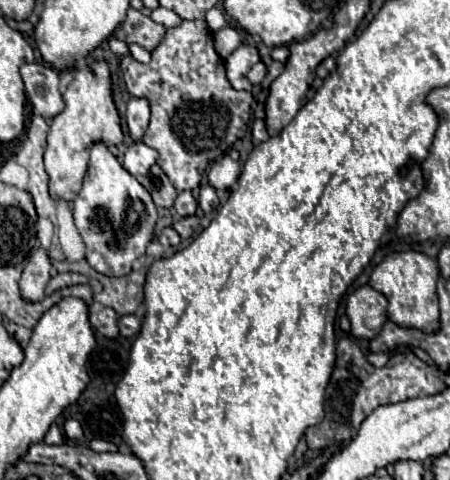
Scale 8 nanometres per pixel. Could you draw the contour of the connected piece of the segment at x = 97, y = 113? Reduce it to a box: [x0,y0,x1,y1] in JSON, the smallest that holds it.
[44,61,124,203]

